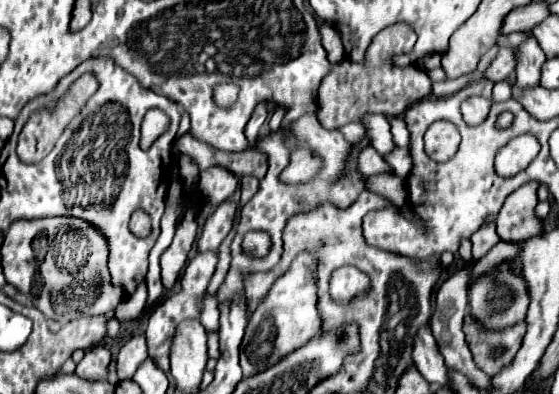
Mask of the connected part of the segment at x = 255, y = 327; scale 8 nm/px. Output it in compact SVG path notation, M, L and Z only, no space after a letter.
M310 251L298 253L290 263L288 271L274 281L268 295L258 303L256 311L248 321L240 349L240 367L246 377L278 363L286 353L290 353L296 347L302 347L316 333L322 331L322 319L318 311L316 271L318 271L318 259L314 257L314 253Z

